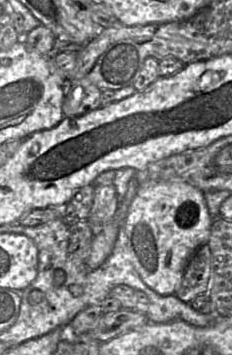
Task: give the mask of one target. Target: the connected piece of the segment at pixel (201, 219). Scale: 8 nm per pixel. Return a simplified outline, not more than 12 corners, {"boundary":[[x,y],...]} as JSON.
{"boundary":[[147,181],[128,207],[131,262],[175,294],[208,243],[204,192]]}

